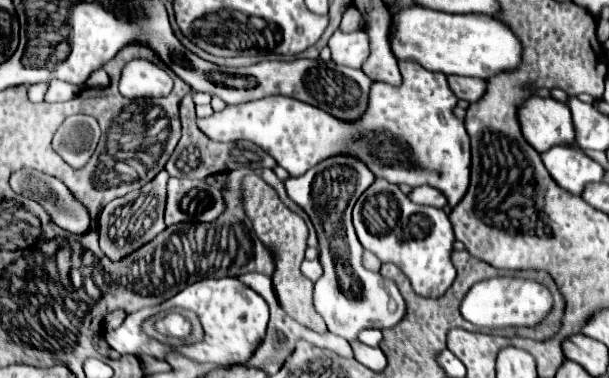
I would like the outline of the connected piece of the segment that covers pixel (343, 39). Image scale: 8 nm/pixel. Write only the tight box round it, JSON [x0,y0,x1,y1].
[328,28,370,68]

